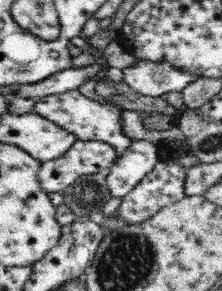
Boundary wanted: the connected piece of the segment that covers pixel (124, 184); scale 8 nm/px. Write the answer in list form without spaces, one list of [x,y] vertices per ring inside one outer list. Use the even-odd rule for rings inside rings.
[[[132,141],[108,168],[106,182],[111,196],[122,198],[128,194],[146,174],[152,172],[159,158],[159,147],[153,142]]]

